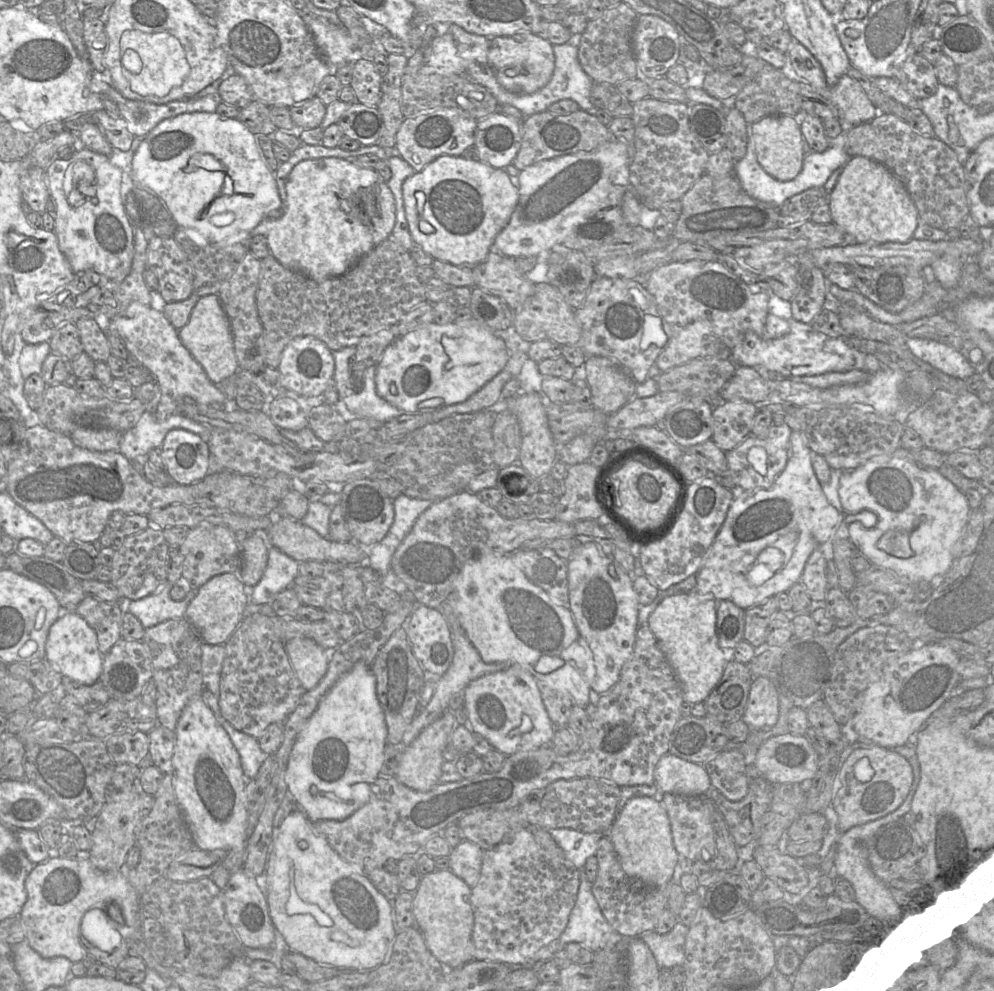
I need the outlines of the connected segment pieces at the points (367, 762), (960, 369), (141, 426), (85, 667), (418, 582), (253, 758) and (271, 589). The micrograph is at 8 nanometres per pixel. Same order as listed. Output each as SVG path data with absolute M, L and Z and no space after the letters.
M360 660L339 677L298 734L285 772L288 791L311 822L344 820L369 801L371 788L380 778L386 744L387 726L376 693L376 678L371 667Z
M905 338L914 356L947 376L965 380L975 373L974 368L955 348L925 338Z
M145 411L137 424L123 432L119 452L129 461L138 456L147 456L154 448L161 448L166 434L175 428L181 428L197 434L208 443L212 428L175 414L163 422L157 422L151 412Z
M75 611L62 615L51 625L45 652L45 659L70 680L90 686L101 676L104 655L99 651L96 633Z
M464 490L448 498L433 501L417 518L411 531L396 549L392 557L391 569L400 587L403 587L416 603L437 609L449 597L453 584L467 561L477 558L481 553L506 554L528 551L521 550L521 545L534 539L573 538L573 524L558 520L540 521L536 518L506 519L495 508L483 502L477 494Z
M225 718L220 720L220 724L230 737L235 749L237 750L243 772L246 776L254 779L262 763L268 758L259 746L258 739L235 729Z
M269 545L265 571L259 582L251 588L251 603L270 604L274 596L291 587L299 575L299 563L278 548Z

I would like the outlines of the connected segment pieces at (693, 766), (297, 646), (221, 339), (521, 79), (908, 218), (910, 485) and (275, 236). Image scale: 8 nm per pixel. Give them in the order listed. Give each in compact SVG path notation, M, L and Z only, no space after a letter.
M671 753L664 755L658 762L655 784L665 793L684 796L705 796L712 787L704 765Z
M297 636L284 641L296 676L306 691L315 688L327 672L329 651L308 637Z
M218 294L199 298L188 323L178 330L178 335L182 344L202 366L213 384L223 382L238 371L239 365L234 351L230 323Z
M518 31L510 36L493 36L489 38L488 61L504 89L513 93L533 93L551 79L554 71L553 45L528 31Z
M852 156L828 195L832 222L856 243L906 243L913 239L918 210L901 180L886 166L863 156Z
M891 454L873 457L853 470L842 471L838 494L846 513L857 515L866 510L877 517L876 525L872 528L864 527L859 520L848 525L856 551L864 555L873 567L905 577L911 583L936 585L943 581L957 556L971 509L964 493L937 469L922 467L912 457Z
M336 157L308 159L290 172L286 185L286 212L266 238L271 255L284 267L316 280L345 274L366 253L390 238L396 222L396 202L377 171Z

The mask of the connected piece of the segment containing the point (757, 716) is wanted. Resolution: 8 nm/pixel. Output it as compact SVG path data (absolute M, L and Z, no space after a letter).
M754 678L742 720L750 730L769 730L778 722L778 692L768 678Z

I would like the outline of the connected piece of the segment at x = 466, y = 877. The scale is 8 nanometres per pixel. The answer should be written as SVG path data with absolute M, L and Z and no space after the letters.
M463 840L451 850L450 871L470 888L475 887L480 879L484 853L485 851L476 843Z

